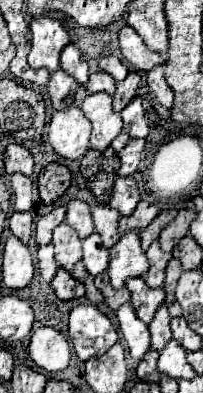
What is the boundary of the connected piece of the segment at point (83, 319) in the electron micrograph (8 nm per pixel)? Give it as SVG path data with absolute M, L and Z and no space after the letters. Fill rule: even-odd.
M79 304L71 310L69 336L79 360L101 356L119 340L111 320L95 304Z

